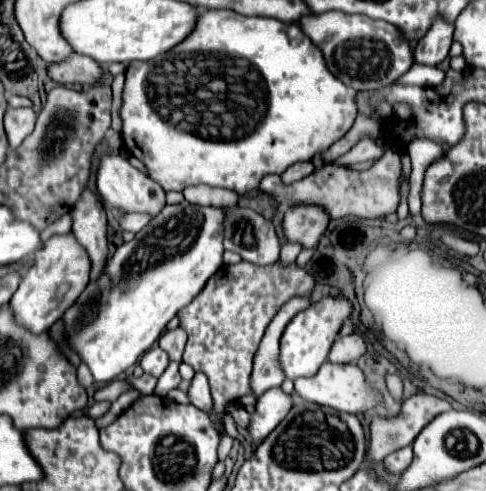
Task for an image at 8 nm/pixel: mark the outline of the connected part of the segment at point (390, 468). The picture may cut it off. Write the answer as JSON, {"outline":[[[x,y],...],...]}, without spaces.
{"outline":[[[407,446],[407,448],[401,448],[399,452],[393,452],[391,456],[387,456],[387,460],[385,460],[385,470],[389,472],[389,474],[401,474],[405,468],[409,468],[409,464],[411,464],[411,460],[413,460],[413,450],[411,450],[411,446]]]}

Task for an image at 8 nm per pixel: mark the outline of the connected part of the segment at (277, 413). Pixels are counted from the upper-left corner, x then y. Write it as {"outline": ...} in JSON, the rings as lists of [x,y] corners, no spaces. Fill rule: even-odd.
{"outline":[[[269,388],[257,400],[257,412],[251,416],[249,436],[253,442],[261,442],[273,428],[289,414],[293,408],[293,394],[283,392],[281,388]]]}

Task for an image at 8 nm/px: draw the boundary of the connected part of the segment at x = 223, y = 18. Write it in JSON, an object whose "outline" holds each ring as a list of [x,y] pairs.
{"outline":[[[205,10],[199,14],[199,20],[195,24],[195,32],[183,40],[183,44],[177,44],[171,48],[171,52],[163,52],[163,56],[157,56],[155,60],[137,60],[129,62],[127,72],[125,72],[125,86],[121,94],[121,108],[119,108],[119,118],[121,118],[121,136],[125,148],[141,160],[147,168],[147,174],[151,180],[161,184],[165,192],[169,190],[183,190],[187,186],[217,186],[217,188],[229,188],[235,190],[237,194],[247,194],[259,188],[259,180],[267,174],[283,174],[289,166],[295,162],[307,162],[315,154],[325,152],[333,142],[337,142],[345,132],[353,126],[355,116],[357,116],[357,104],[355,104],[355,90],[347,88],[343,82],[339,82],[325,66],[323,54],[319,48],[307,40],[307,36],[301,32],[297,24],[287,24],[275,18],[259,18],[259,16],[243,16],[233,10]]]}

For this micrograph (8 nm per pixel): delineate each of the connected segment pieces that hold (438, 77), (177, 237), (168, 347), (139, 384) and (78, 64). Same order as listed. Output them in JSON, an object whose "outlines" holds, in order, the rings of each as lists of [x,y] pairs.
{"outlines":[[[[414,64],[408,72],[395,83],[415,84],[421,86],[439,86],[445,78],[445,72],[437,66]]],[[[181,202],[181,204],[173,204],[173,206],[165,206],[141,232],[135,234],[135,238],[131,242],[125,242],[123,246],[117,248],[117,252],[111,256],[111,260],[105,266],[105,272],[101,274],[101,278],[97,282],[89,282],[89,286],[83,290],[83,294],[79,296],[79,300],[63,314],[65,320],[65,328],[67,328],[67,336],[69,336],[69,344],[79,352],[81,360],[89,366],[95,382],[109,382],[115,376],[119,376],[121,372],[125,372],[129,366],[133,366],[161,336],[161,332],[165,330],[167,322],[177,316],[177,312],[187,306],[207,284],[207,280],[219,270],[219,266],[223,264],[223,208],[215,208],[215,206],[195,206],[189,202]]],[[[175,328],[175,330],[167,330],[161,338],[159,338],[159,346],[169,354],[171,360],[181,362],[183,356],[183,348],[187,342],[187,334],[183,332],[183,328]]],[[[143,374],[141,378],[127,378],[133,386],[135,386],[135,390],[155,390],[155,378],[153,376],[149,376],[149,374]]],[[[71,54],[71,60],[63,60],[63,64],[49,64],[47,76],[57,84],[81,84],[93,86],[101,80],[103,70],[95,60],[81,54]]]]}

